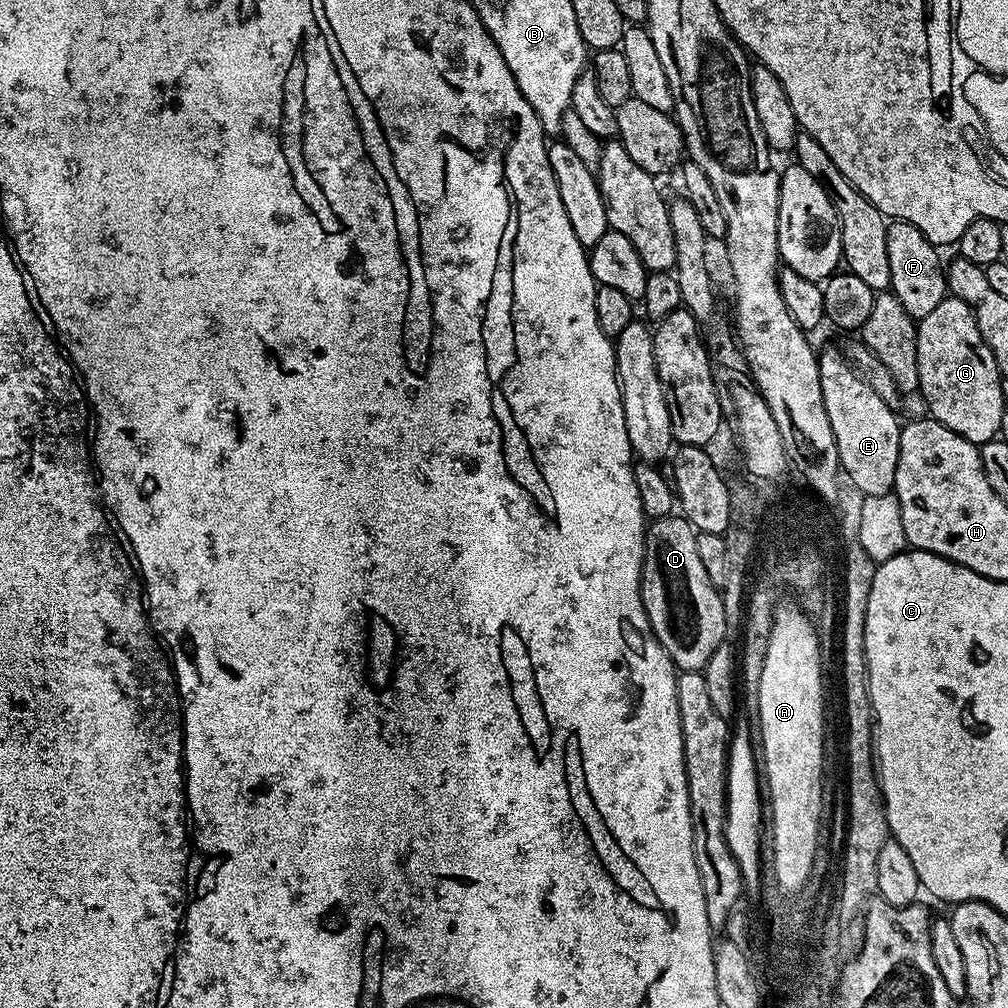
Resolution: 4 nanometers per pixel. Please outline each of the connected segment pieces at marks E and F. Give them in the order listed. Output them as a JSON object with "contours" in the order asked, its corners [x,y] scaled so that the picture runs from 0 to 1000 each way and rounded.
{"contours":[[[[832,344],[814,348],[812,356],[819,411],[827,427],[834,465],[842,472],[844,481],[858,492],[886,487],[895,424],[894,418],[889,418],[890,410],[867,387],[863,387],[860,377],[837,356]]],[[[885,218],[879,232],[879,252],[883,256],[884,289],[899,304],[899,312],[912,319],[935,300],[940,290],[938,266],[930,250],[930,243],[924,242],[915,232],[915,228],[898,218]]]]}

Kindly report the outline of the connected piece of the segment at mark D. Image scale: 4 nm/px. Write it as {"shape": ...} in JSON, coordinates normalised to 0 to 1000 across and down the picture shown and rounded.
{"shape":[[[675,510],[646,517],[639,529],[639,557],[635,563],[635,592],[647,629],[675,667],[697,665],[704,649],[719,638],[718,626],[722,623],[715,584],[706,578],[692,555],[690,529],[686,518]]]}

